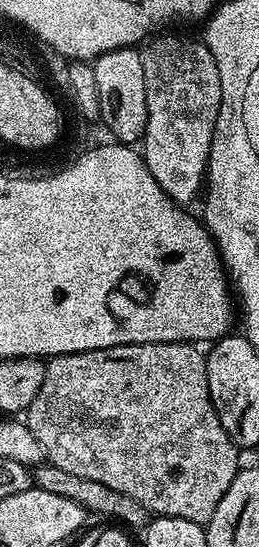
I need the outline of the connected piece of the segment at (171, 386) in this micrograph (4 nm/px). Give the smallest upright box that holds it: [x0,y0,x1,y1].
[26,342,242,525]

